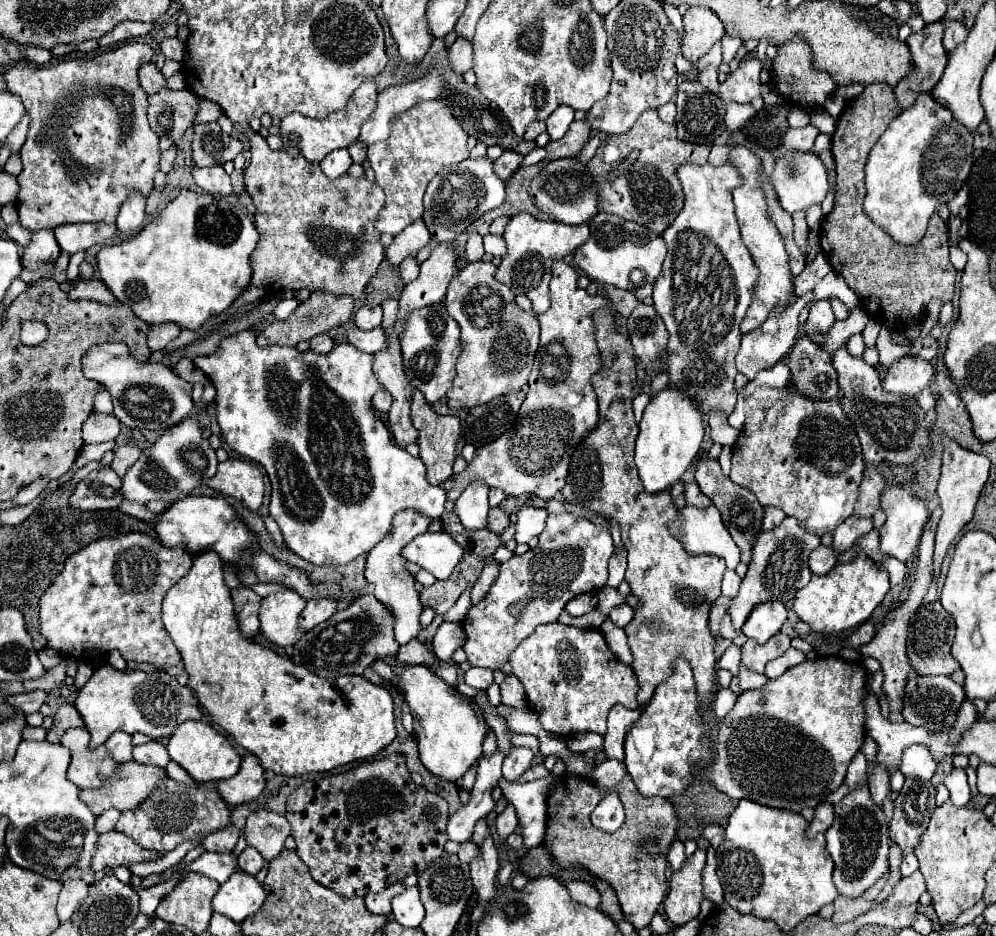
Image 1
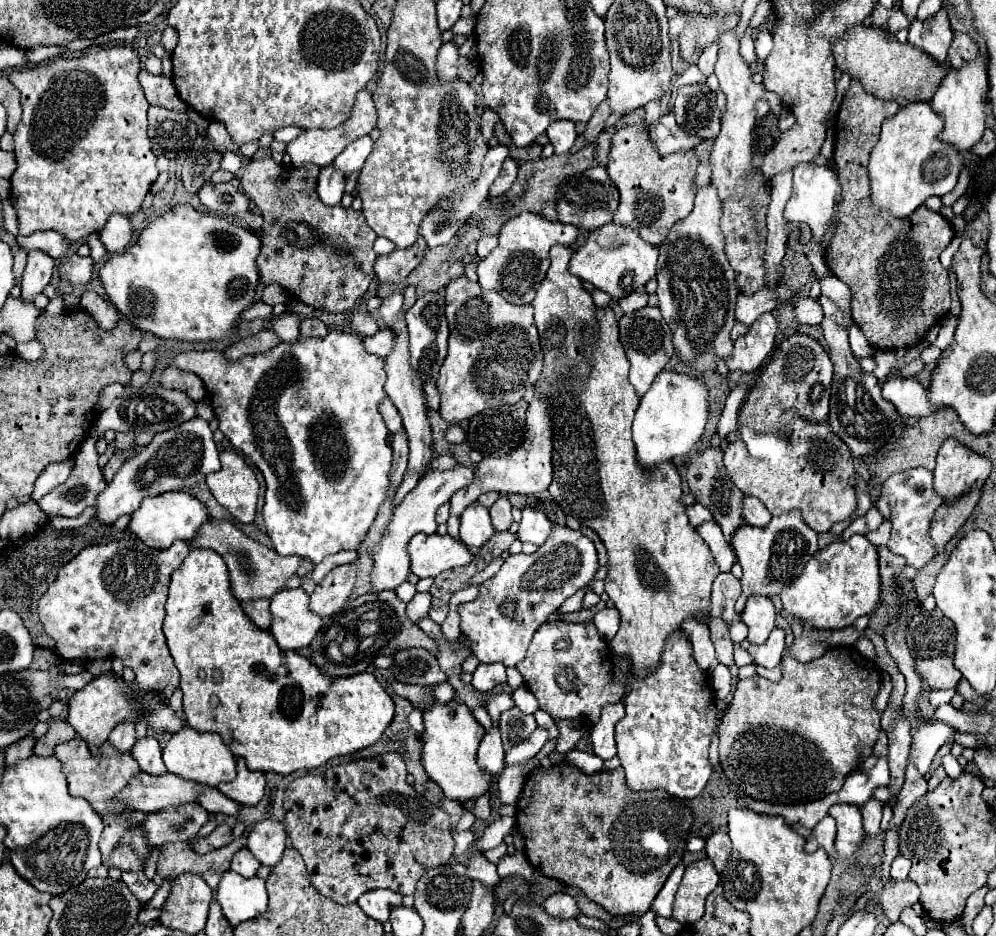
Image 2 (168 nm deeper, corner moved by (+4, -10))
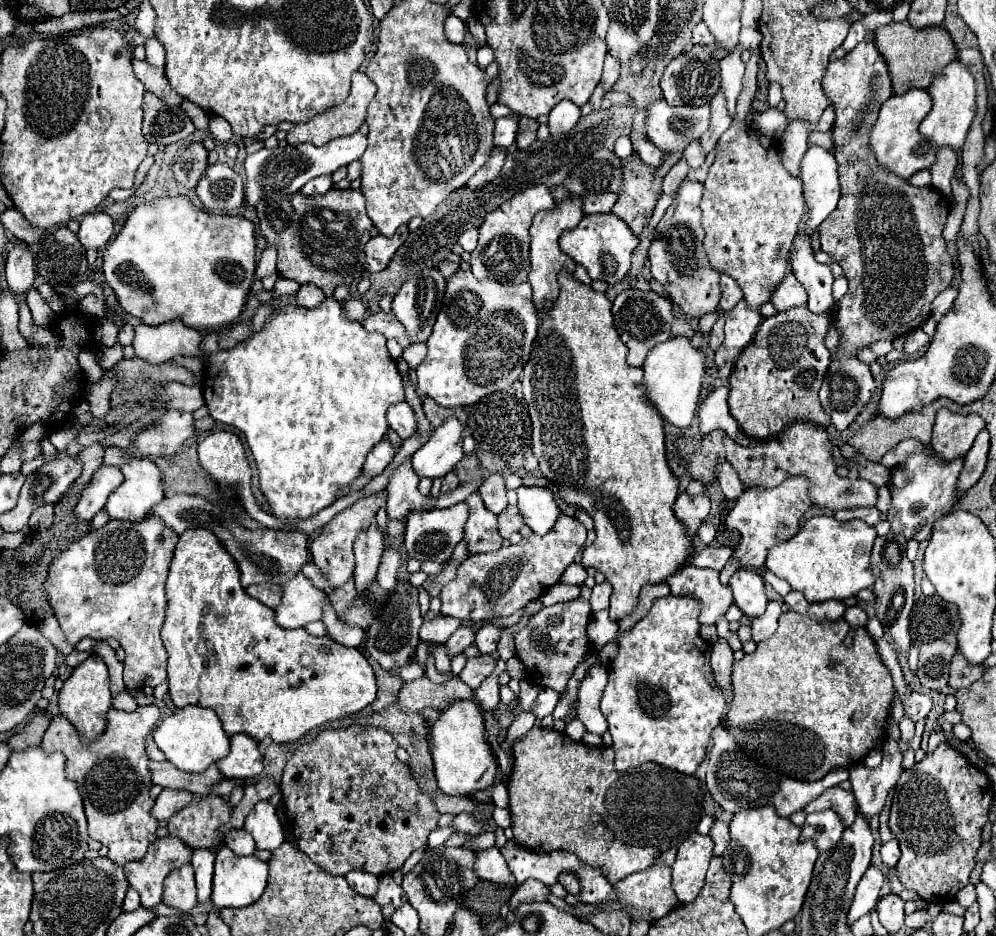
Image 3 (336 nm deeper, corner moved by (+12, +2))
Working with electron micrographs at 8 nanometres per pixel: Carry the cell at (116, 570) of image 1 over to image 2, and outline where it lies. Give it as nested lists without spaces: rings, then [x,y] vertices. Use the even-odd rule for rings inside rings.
[[[134,538],[84,548],[58,572],[58,578],[50,584],[38,602],[40,622],[44,630],[56,640],[58,656],[64,660],[120,658],[124,666],[130,666],[136,672],[136,684],[142,690],[162,692],[168,684],[178,686],[178,670],[174,668],[174,660],[168,652],[162,622],[166,616],[164,604],[168,598],[170,576],[184,562],[188,550],[190,548],[184,540],[176,540],[166,550],[156,550]]]

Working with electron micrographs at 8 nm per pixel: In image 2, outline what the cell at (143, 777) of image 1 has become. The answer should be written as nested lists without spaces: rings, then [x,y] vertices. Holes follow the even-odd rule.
[[[140,772],[138,776],[132,778],[128,788],[120,792],[120,800],[130,804],[132,810],[158,812],[168,806],[194,802],[204,788],[206,788],[204,784],[182,780],[170,772],[162,776]]]

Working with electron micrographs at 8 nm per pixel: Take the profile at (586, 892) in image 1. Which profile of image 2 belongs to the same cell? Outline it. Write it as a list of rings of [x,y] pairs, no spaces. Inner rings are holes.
[[[556,892],[552,896],[548,896],[542,904],[542,908],[550,914],[550,916],[556,916],[556,918],[574,918],[576,912],[578,912],[578,906],[576,906],[576,900],[564,892]]]

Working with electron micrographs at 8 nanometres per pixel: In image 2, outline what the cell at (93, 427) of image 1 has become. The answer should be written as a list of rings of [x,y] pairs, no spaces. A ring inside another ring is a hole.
[[[92,430],[92,432],[88,434],[88,438],[86,438],[92,446],[90,446],[90,444],[82,444],[82,450],[76,452],[76,462],[74,462],[74,468],[72,468],[72,474],[68,476],[68,480],[66,480],[64,484],[56,486],[54,490],[50,490],[46,496],[42,496],[42,498],[38,500],[38,506],[40,506],[42,510],[50,510],[50,516],[70,516],[70,518],[74,518],[74,516],[78,516],[84,508],[94,506],[94,504],[96,504],[96,494],[106,488],[102,470],[100,470],[100,466],[98,466],[98,452],[96,452],[96,448],[94,448],[94,444],[98,442],[98,438],[102,438],[102,434],[98,434],[98,432]]]

